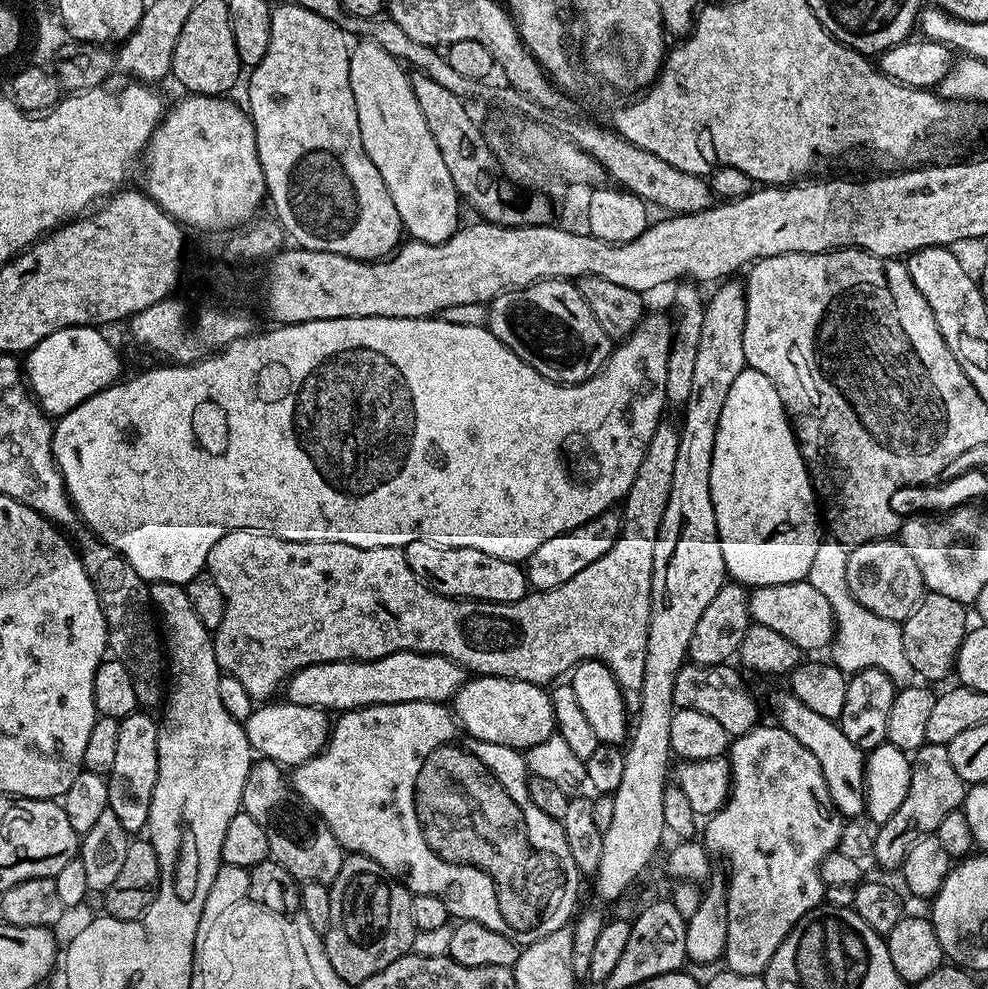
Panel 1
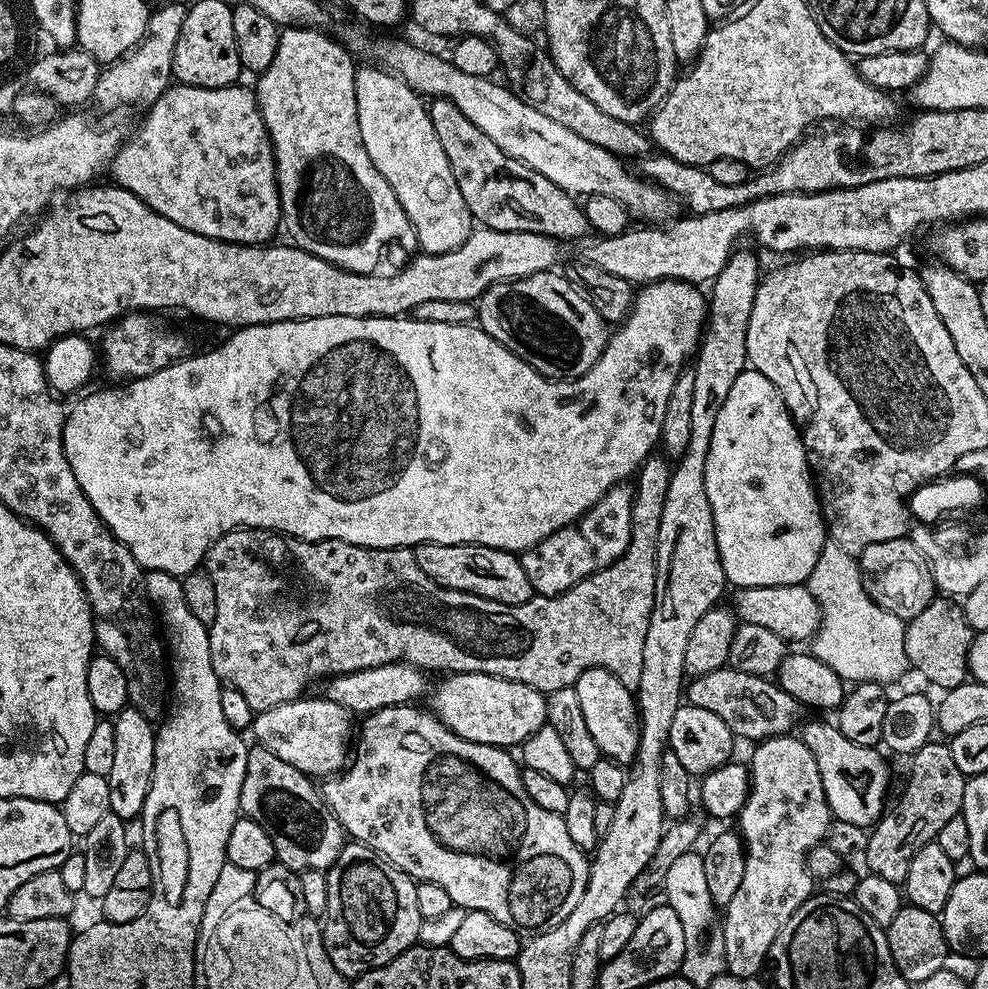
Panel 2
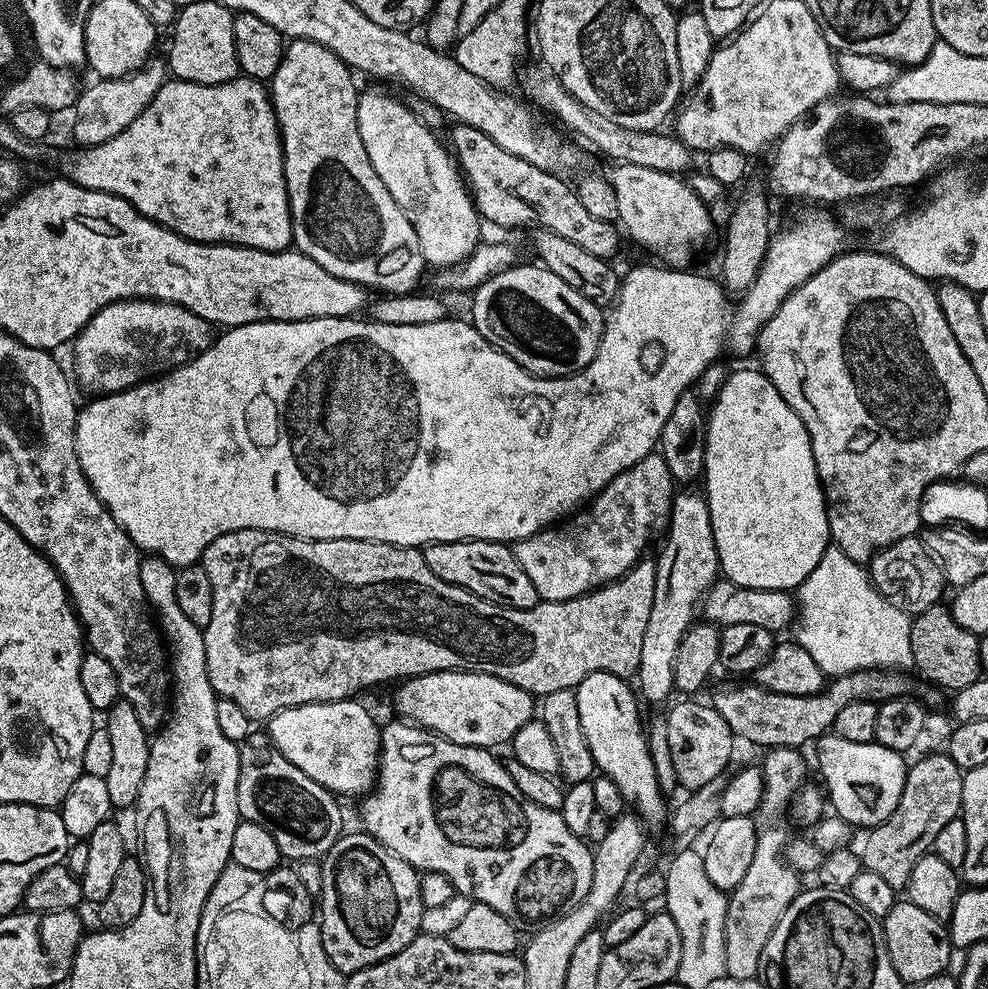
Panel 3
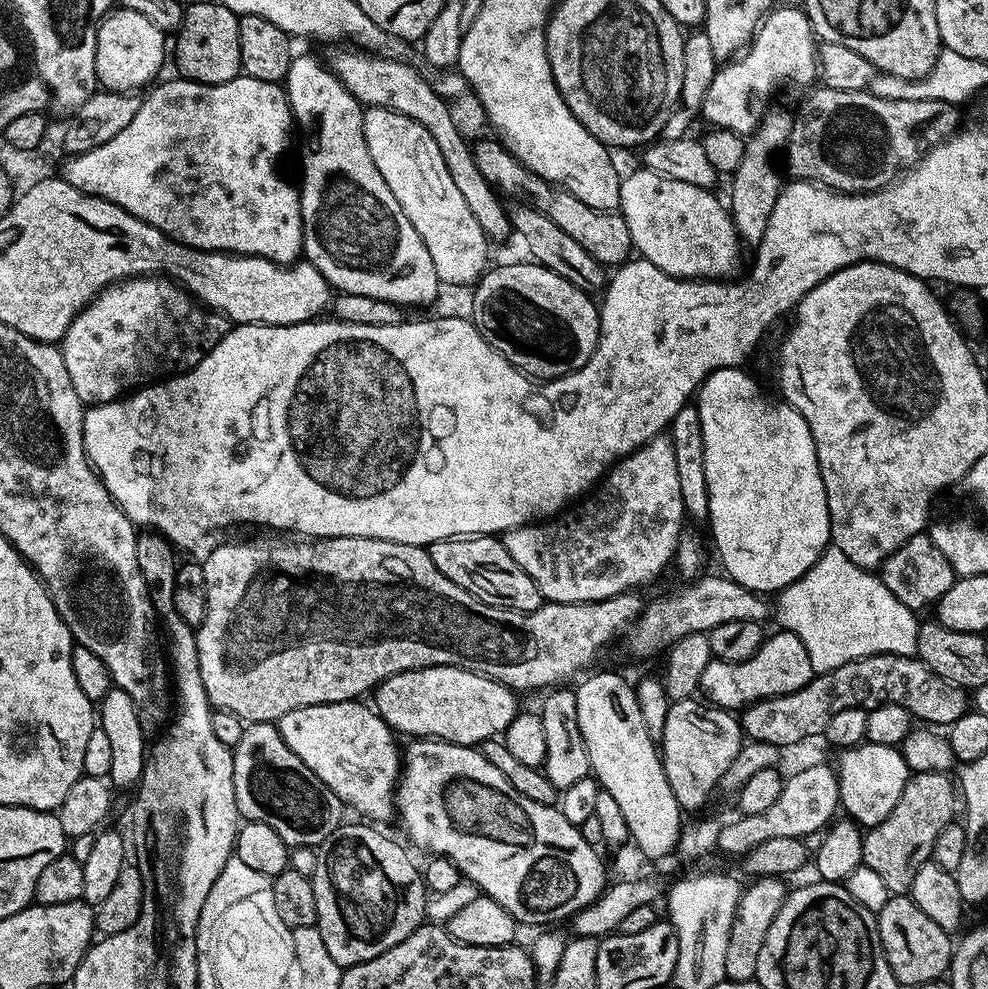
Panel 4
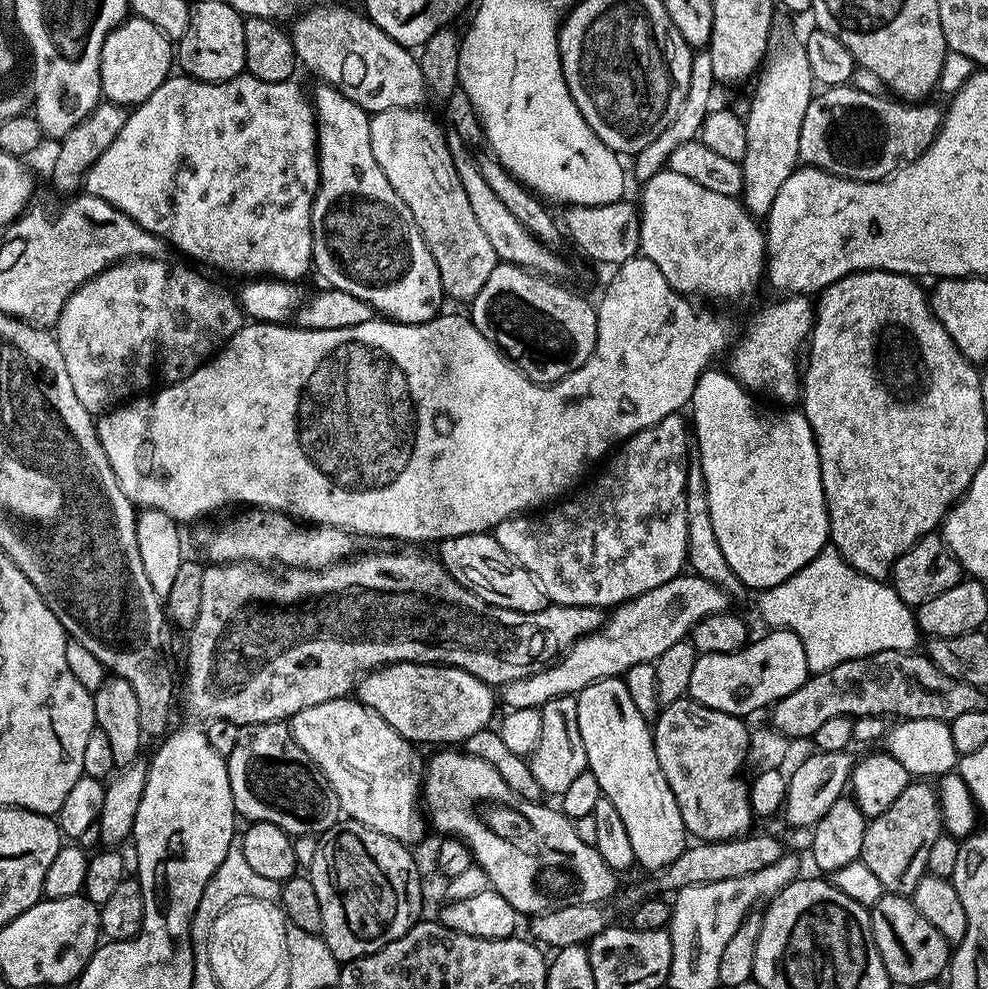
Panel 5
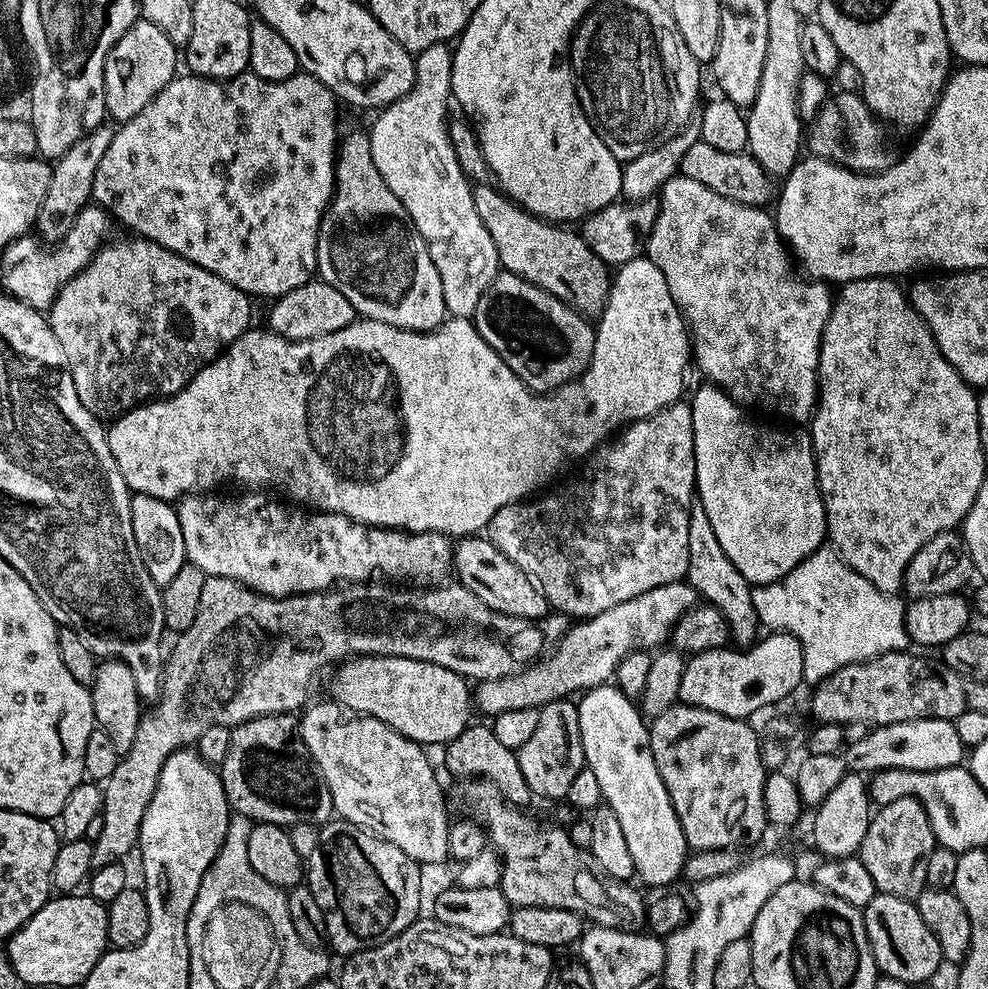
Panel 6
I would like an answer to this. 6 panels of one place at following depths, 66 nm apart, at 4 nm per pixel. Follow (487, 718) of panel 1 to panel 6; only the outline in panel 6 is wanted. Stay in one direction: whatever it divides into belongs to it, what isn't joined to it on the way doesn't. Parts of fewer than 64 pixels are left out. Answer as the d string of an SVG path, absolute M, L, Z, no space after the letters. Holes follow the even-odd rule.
M353 656L332 674L328 688L335 703L361 716L372 716L421 746L448 745L462 734L474 716L469 681L434 662L397 656Z

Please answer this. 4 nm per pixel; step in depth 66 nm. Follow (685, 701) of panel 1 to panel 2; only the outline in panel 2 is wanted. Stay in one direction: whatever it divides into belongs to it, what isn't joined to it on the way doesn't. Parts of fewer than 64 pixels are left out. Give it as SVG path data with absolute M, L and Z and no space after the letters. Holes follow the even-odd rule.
M727 666L710 670L710 674L691 677L686 684L686 700L687 703L698 706L702 710L710 710L710 714L718 714L718 718L722 718L722 722L730 726L733 737L740 739L741 736L744 740L752 740L751 742L789 735L795 729L792 727L796 723L797 725L801 723L802 706L794 698L790 698L790 694L786 694L786 690L782 690L779 684L769 677L746 674L742 670L734 670Z

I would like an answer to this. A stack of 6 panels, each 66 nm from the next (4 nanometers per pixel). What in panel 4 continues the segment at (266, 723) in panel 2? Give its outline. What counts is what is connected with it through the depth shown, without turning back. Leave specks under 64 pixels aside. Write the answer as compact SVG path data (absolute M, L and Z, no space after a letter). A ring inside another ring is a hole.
M347 700L333 704L302 706L283 716L278 727L286 746L290 746L290 750L294 750L294 754L298 754L298 758L302 758L302 762L306 762L306 766L310 766L314 774L318 774L318 778L326 787L334 790L341 804L351 811L353 808L354 811L361 812L364 815L361 817L372 822L388 820L391 816L393 819L396 812L396 785L402 771L402 748L401 745L396 745L397 737L388 723L369 705L367 708L360 700Z

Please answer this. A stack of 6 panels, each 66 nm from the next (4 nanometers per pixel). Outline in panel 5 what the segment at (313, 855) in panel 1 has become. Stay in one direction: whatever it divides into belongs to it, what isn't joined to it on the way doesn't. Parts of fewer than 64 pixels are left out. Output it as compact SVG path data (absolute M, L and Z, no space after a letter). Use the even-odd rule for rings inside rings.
M275 720L243 725L234 750L226 757L234 806L248 822L270 822L293 838L319 838L341 819L340 803L328 781L298 746L291 727Z

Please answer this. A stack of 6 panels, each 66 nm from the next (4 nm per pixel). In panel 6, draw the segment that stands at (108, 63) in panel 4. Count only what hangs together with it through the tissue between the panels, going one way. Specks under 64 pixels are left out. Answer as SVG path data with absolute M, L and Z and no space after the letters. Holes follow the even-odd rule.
M143 18L137 19L136 23L130 26L130 30L126 30L126 34L122 34L122 38L118 38L118 42L106 58L106 66L104 67L104 106L107 115L111 119L113 116L116 122L123 122L134 118L134 114L141 112L177 75L176 52L178 52L177 45L172 44L170 38L166 38L166 34L162 34L162 30L158 30L158 26L154 26L150 21Z

